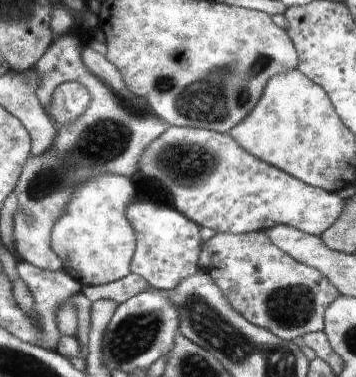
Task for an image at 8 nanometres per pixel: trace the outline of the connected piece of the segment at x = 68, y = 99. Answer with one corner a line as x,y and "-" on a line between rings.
65,82
54,91
53,99
47,107
47,117
59,125
77,123
79,117
89,109
91,95
81,83

